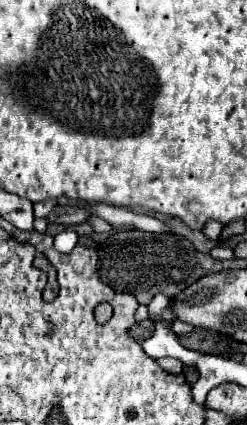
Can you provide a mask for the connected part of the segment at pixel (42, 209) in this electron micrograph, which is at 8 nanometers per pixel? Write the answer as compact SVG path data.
M54 199L42 201L42 203L34 203L34 217L48 221L48 213L54 211L54 205L56 205L56 203L58 203L58 201L54 201Z

